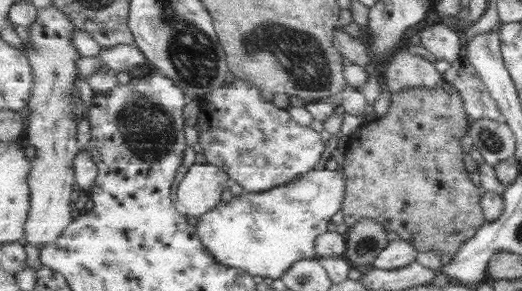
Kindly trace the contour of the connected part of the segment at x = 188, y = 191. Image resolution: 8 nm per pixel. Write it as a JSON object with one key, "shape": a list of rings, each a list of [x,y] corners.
{"shape":[[[193,163],[176,191],[177,201],[198,219],[222,202],[223,191],[231,182],[230,175],[220,167]]]}

